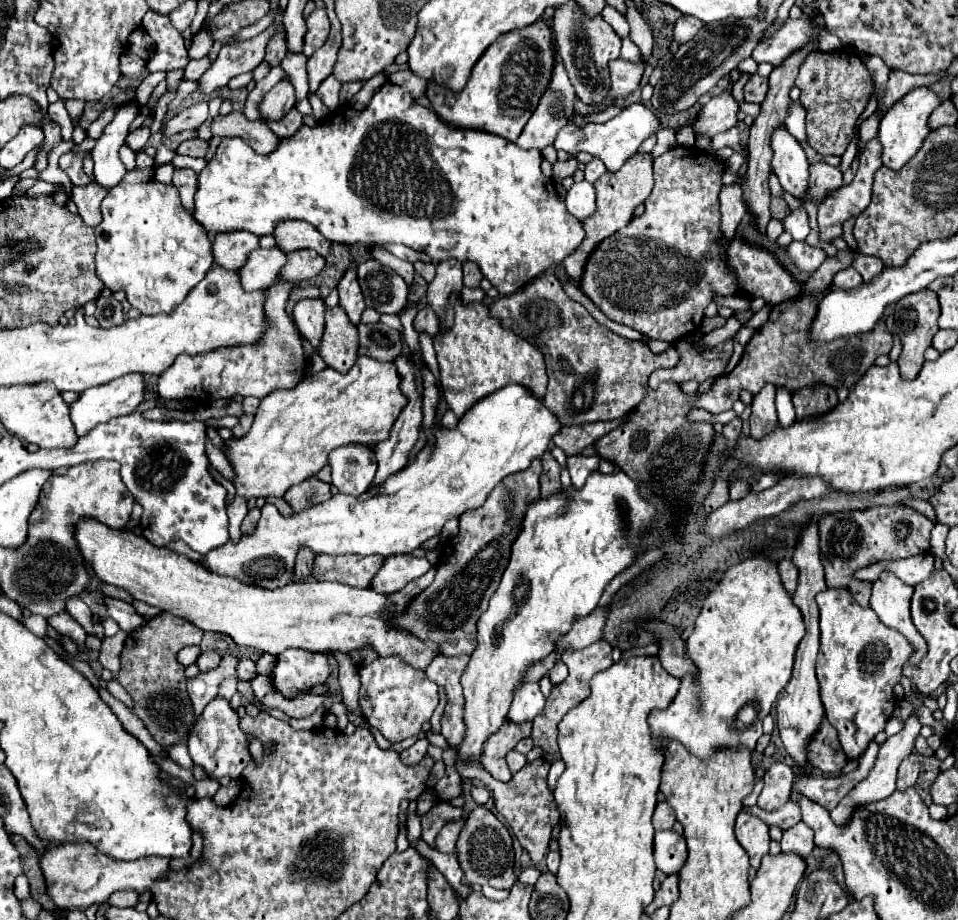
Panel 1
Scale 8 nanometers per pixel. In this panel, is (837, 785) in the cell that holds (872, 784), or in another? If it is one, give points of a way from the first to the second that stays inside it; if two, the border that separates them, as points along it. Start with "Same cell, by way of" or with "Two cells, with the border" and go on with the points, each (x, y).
Two cells, with the border (830, 811), (848, 795), (850, 790), (854, 789), (858, 782), (861, 782), (868, 776), (870, 770), (874, 767), (880, 746)

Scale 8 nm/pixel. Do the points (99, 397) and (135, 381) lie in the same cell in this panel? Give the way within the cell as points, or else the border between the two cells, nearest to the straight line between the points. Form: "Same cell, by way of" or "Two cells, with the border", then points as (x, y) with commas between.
Same cell, by way of (107, 396)

